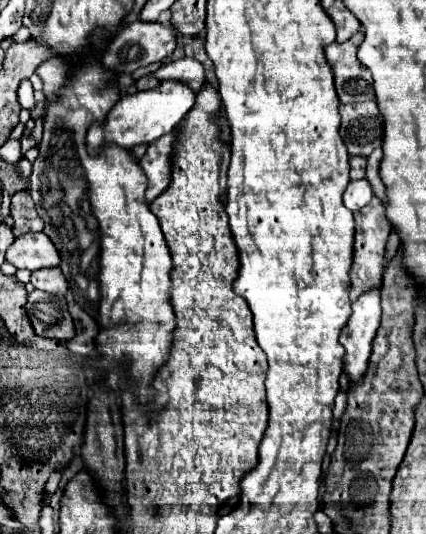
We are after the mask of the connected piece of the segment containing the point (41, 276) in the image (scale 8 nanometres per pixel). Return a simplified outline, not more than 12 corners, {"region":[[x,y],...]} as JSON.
{"region":[[59,267],[35,271],[35,289],[65,295],[67,285]]}

